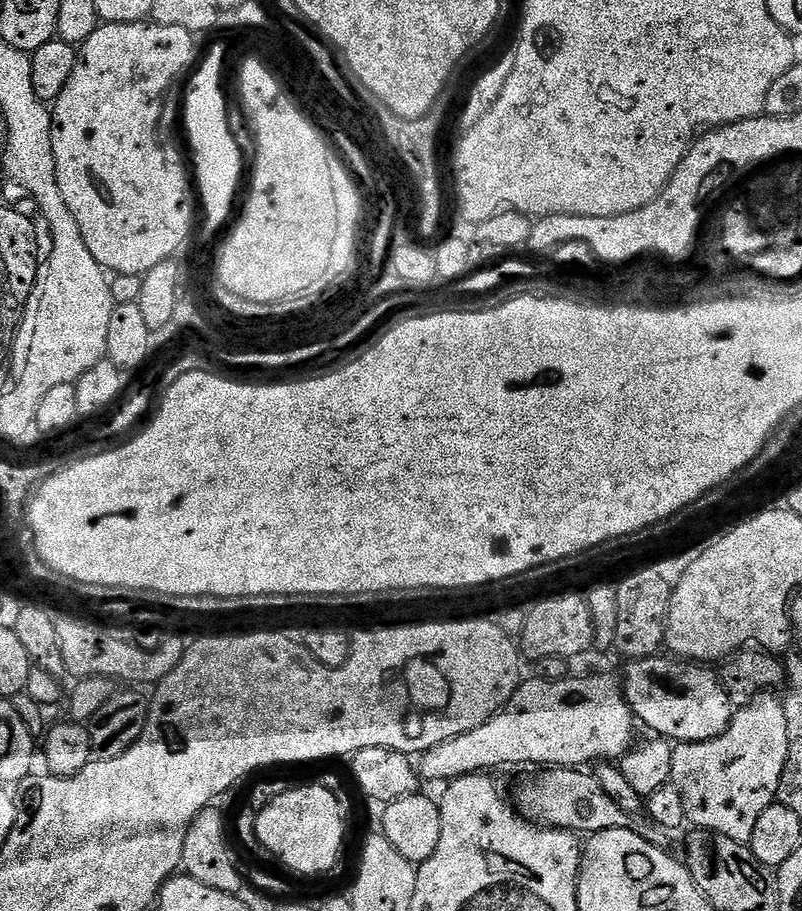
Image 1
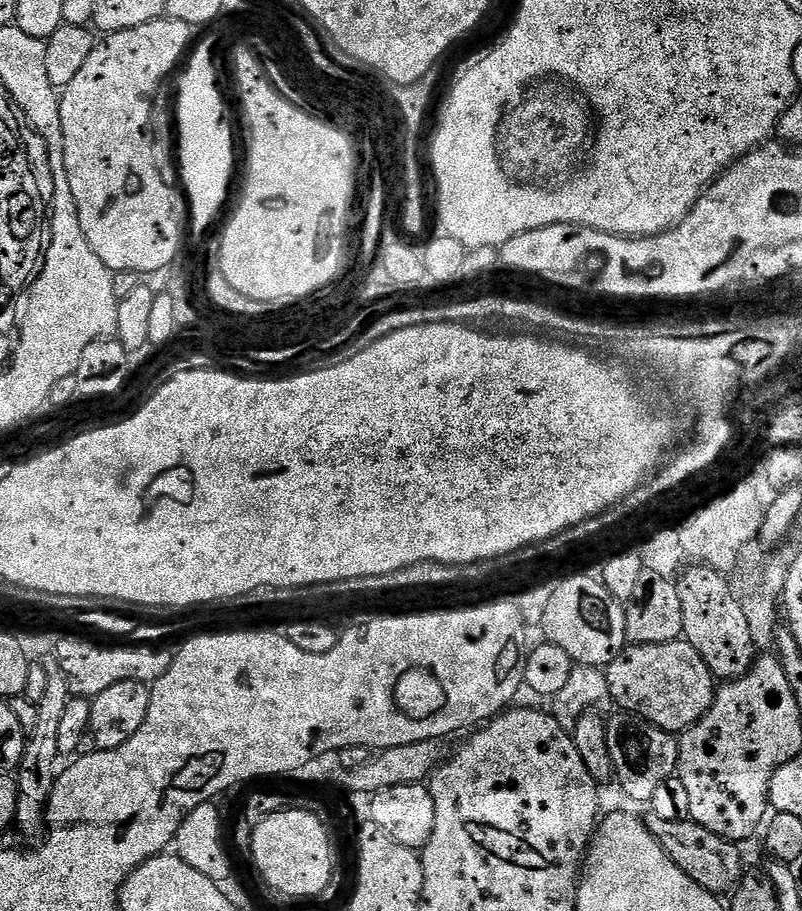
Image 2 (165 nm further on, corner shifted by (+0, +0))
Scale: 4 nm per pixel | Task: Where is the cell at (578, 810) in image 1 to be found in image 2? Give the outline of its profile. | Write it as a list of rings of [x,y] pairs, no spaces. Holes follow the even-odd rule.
[[[649,811],[643,817],[643,821],[650,830],[650,834],[654,834],[658,846],[666,850],[674,866],[690,874],[690,878],[694,878],[694,882],[698,882],[698,886],[702,886],[707,892],[728,894],[739,884],[745,868],[743,862],[740,861],[740,852],[736,849],[739,847],[733,841],[722,838],[718,834],[710,834],[706,826],[698,826],[691,819],[670,822],[666,818],[658,818],[658,814]]]

